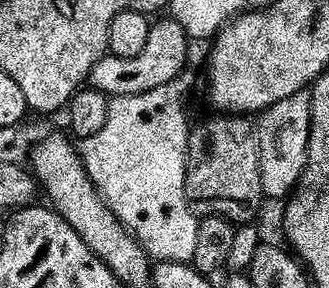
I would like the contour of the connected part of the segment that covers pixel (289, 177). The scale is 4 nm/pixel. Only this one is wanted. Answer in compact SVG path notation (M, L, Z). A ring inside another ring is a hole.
M310 89L301 90L285 100L276 100L272 108L260 115L257 122L257 139L261 168L261 191L268 199L269 197L286 199L300 182L302 172L306 168L306 158L309 155L310 124L312 121L313 95Z

